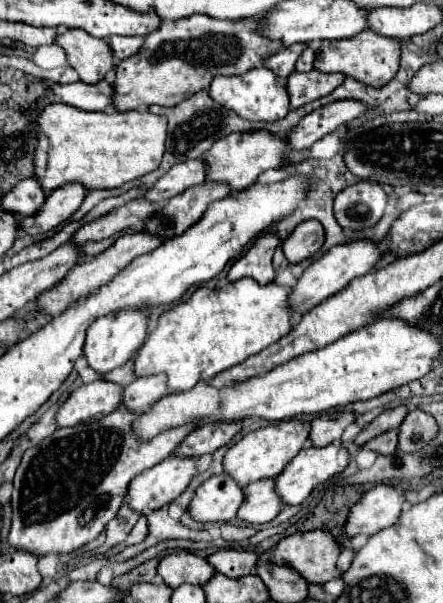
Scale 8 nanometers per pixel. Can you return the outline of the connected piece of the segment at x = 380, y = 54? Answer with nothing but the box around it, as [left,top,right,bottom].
[316,31,400,87]

